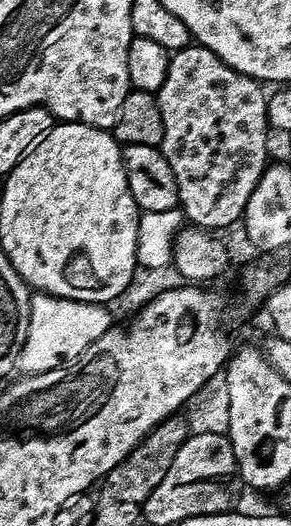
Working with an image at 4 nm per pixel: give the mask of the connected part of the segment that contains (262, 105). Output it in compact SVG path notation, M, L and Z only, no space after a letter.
M191 43L171 52L168 75L156 94L160 115L164 118L164 139L160 148L172 167L172 175L176 175L180 212L191 226L222 231L218 229L243 220L248 195L252 195L268 164L266 133L271 132L271 127L266 114L268 93L262 89L265 88L253 77L237 73L203 45Z

